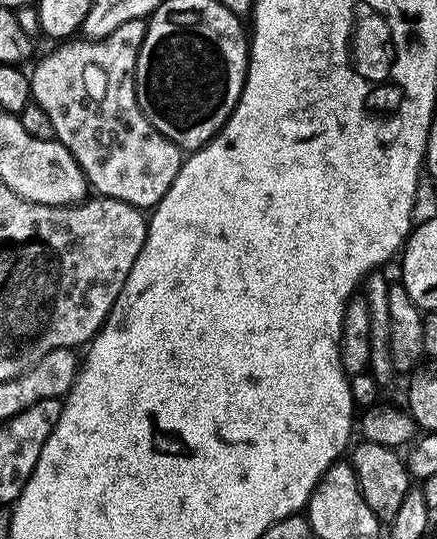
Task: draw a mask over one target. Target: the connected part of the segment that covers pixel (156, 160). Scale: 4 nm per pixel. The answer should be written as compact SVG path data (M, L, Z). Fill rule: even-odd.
M135 19L126 21L126 25L118 25L114 33L101 39L76 37L61 42L57 51L50 52L30 71L35 106L40 106L41 113L48 118L56 142L74 157L80 172L88 180L89 188L97 196L126 201L141 209L151 209L166 197L170 185L174 185L174 177L178 177L182 162L180 148L152 128L136 103L136 62L147 28L145 20Z

